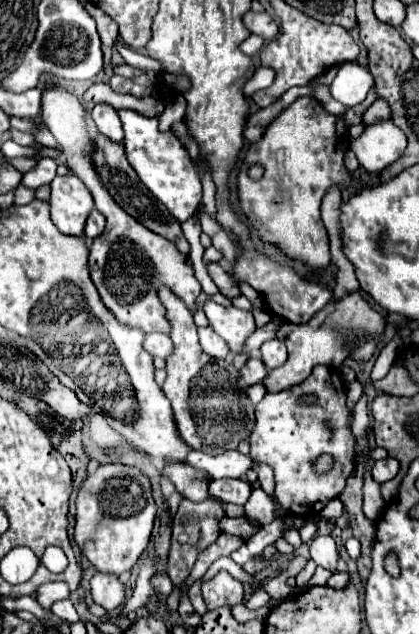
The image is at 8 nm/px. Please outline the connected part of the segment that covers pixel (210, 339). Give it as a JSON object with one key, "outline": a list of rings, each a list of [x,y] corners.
{"outline":[[[200,327],[198,335],[200,335],[200,345],[208,355],[220,357],[220,359],[228,357],[230,349],[226,347],[226,343],[222,343],[222,339],[218,339],[218,335],[214,335],[212,327]]]}

